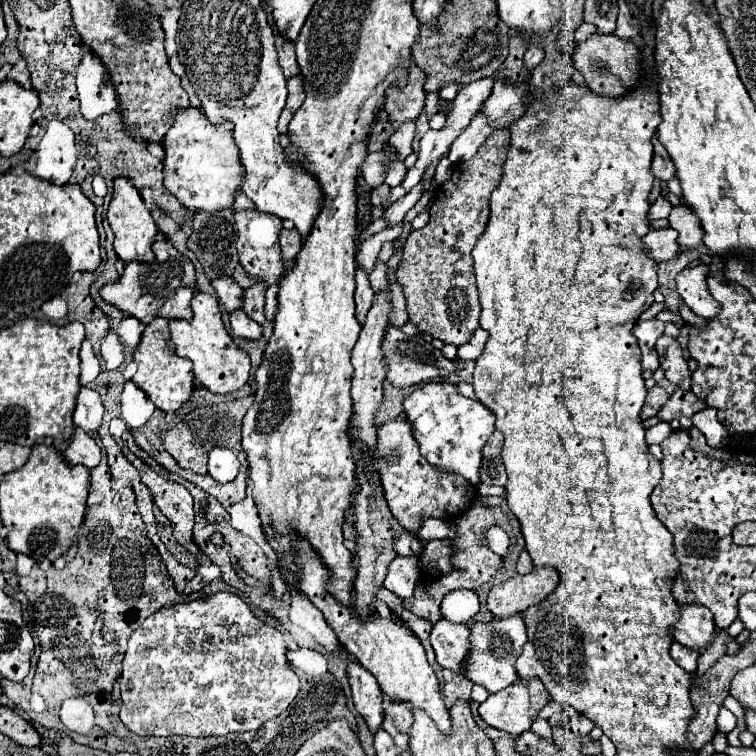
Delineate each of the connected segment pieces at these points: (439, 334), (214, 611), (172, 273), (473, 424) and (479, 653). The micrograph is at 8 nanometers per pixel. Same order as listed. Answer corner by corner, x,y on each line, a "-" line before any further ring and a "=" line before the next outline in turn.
497,129
493,131
487,141
477,149
477,153
457,165
453,169
453,175
447,183
439,185
433,193
433,203
429,207
429,223
419,229
419,231
411,231
405,243
405,251
397,269
397,281
403,287
403,295
407,299
407,313
409,313
409,321
415,323
421,331
429,333
435,339
441,339
443,343
451,343
451,345
465,345
475,327
479,327
479,297
477,297
477,283
475,283
475,275
473,275
473,257
471,251
475,247
475,243
479,241
479,237
483,235
487,221
489,221
489,195
493,193
493,189
499,185
501,181
501,169
505,163
505,155
509,149
509,129
=
215,593
215,595
205,597
205,599
195,599
195,601
189,601
189,603
179,603
179,605
165,607
163,611
157,611
147,621
143,621
139,631
135,631
129,639
129,649
125,653
123,673
121,673
121,699
123,699
121,721
135,735
161,735
161,737
169,737
169,735
219,737
219,735
227,735
227,733
233,733
233,731
259,729
265,721
269,721
269,719
277,717
281,711
285,711
299,693
299,677
289,669
289,661
285,659
285,651
287,649
285,649
285,643
283,643
283,633
279,629
263,623
261,619
257,619
251,613
251,609
247,607
247,603
233,593
=
159,239
155,243
155,257
157,257
155,263
131,261
117,283
105,285
101,289
101,297
145,325
149,325
155,317
191,321
193,319
191,299
195,295
193,263
185,255
181,255
167,239
=
431,381
415,389
405,401
405,415
413,425
413,437
419,443
421,455
441,471
455,471
469,483
479,483
481,449
495,431
495,415
475,399
467,399
457,391
457,385
447,381
=
513,615
511,619
493,619
491,623
477,623
471,627
471,653
465,663
465,677
477,685
483,685
489,693
497,693
511,683
515,683
515,659
521,655
521,647
527,641
525,623
521,615

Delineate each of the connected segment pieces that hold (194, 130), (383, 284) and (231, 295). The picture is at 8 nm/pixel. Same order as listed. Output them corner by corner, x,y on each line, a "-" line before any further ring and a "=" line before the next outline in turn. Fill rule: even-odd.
189,107
175,117
173,127
165,135
165,187
183,207
191,211
215,213
231,209
235,195
243,185
243,165
239,147
233,141
231,125
213,125
199,109
=
377,263
377,267
371,271
369,275
369,281
371,281
371,289
375,293
381,293
381,291
387,291
387,265
385,263
=
219,277
215,281
211,281
213,289
217,291
219,295
219,301
223,303
223,307
231,313
235,309
241,309
241,295
243,295
243,289
231,279
231,277

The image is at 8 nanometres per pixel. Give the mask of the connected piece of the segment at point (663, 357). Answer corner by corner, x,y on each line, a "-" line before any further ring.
663,335
657,343
657,355
661,363
659,367
665,373
665,379
683,391
691,391
691,371
687,367
687,361
683,359
683,351
677,339

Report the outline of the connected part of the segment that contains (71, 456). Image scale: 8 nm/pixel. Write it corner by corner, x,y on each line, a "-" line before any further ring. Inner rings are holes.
81,427
75,429
75,435
63,455
65,455
67,463
85,465
87,469
97,467
99,459
101,459
101,451
99,451
95,439
89,433
85,433

